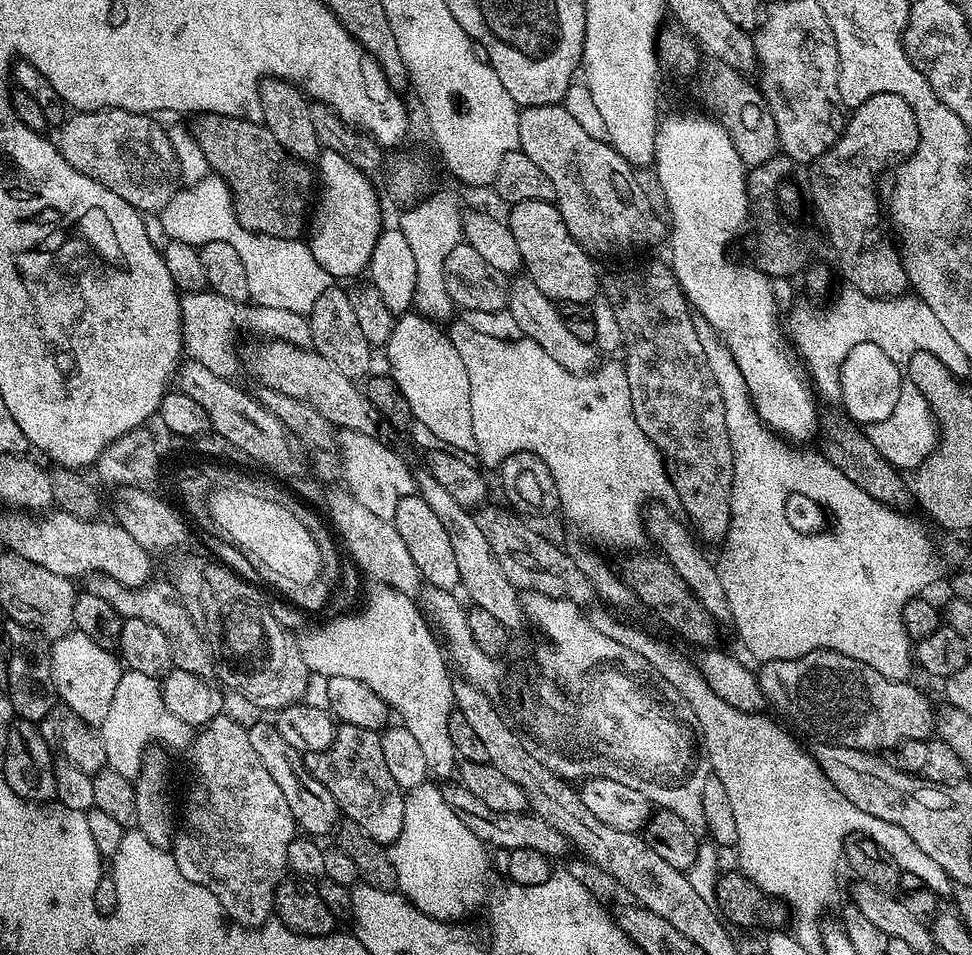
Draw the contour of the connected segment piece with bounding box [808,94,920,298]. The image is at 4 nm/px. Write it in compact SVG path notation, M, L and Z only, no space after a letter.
M874 94L874 98L866 98L866 102L851 109L844 125L844 133L836 139L832 148L822 153L811 165L812 173L808 176L808 184L812 187L812 204L824 219L828 240L840 263L840 272L848 279L845 281L851 287L867 296L891 298L905 295L909 291L908 274L899 247L894 243L893 237L891 240L884 233L884 224L880 221L882 204L876 201L876 179L887 164L895 165L911 156L919 141L918 122L906 98L898 94Z

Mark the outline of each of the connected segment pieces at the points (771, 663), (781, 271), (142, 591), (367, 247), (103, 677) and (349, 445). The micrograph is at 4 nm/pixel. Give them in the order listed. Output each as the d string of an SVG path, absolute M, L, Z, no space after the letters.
M819 648L817 652L793 660L765 660L759 665L758 675L765 701L771 707L773 704L793 724L791 727L797 733L805 732L806 735L813 736L813 741L821 744L876 752L884 750L880 748L895 750L907 740L928 740L931 732L933 735L934 712L932 716L932 704L926 693L919 692L912 682L886 678L878 674L874 666L866 666L866 662L855 660L846 654Z
M777 154L771 156L765 164L759 164L748 172L748 198L754 213L754 224L756 220L756 241L752 244L752 256L756 259L755 267L770 278L796 276L813 263L812 244L808 241L807 234L798 225L784 220L783 214L780 213L780 189L787 181L784 179L791 174L792 168L794 169L794 161L789 156Z
M107 578L93 580L96 581L90 584L90 590L94 594L98 594L98 598L106 598L106 602L110 602L110 606L114 606L114 610L118 610L118 614L125 620L142 618L142 622L150 622L150 626L158 626L158 630L162 630L162 634L166 634L172 663L175 667L205 678L213 675L214 661L212 652L208 649L208 643L202 638L198 626L194 626L190 614L184 608L183 600L177 596L176 589L171 583L149 582L140 588L127 588Z
M324 150L318 157L318 200L316 217L311 217L312 240L307 246L314 254L314 262L337 281L363 273L371 262L371 254L382 231L380 224L380 196L368 181L361 165L343 154Z
M78 631L67 632L62 638L51 641L52 681L59 703L74 710L88 724L99 726L109 713L114 690L122 673L122 664L115 651L98 646Z
M341 431L338 436L340 442L340 468L344 472L346 491L362 506L366 506L378 518L392 521L398 510L398 502L402 498L413 495L417 491L416 478L413 469L404 465L404 460L392 448L387 448L380 438L370 434Z

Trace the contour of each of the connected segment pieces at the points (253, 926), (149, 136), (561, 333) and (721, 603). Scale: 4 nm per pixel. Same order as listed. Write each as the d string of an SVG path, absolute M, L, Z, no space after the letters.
M221 714L212 719L199 729L196 741L192 744L192 768L196 771L196 781L192 784L192 789L188 792L188 801L184 804L184 828L177 827L170 841L170 855L178 866L181 880L194 882L197 888L210 890L212 896L218 898L220 911L232 921L233 924L249 930L259 930L264 927L267 920L273 919L276 907L276 888L286 879L288 872L288 859L286 850L290 850L290 842L296 839L298 829L294 814L290 814L290 806L286 806L286 797L282 795L282 790L274 778L270 778L270 770L262 766L262 758L258 758L258 753L250 746L247 727L236 720L231 720L228 714Z
M98 108L90 112L77 111L75 114L69 115L65 119L64 123L59 125L58 132L60 132L60 140L58 139L58 147L62 158L66 158L70 166L74 167L74 170L78 170L79 173L86 174L88 178L92 178L102 186L106 186L107 189L114 191L114 194L123 198L130 205L140 210L141 213L158 214L164 209L172 200L172 195L178 191L178 183L176 179L179 178L180 172L178 167L178 161L175 158L174 148L171 145L170 138L168 137L165 125L155 124L151 115L142 112L127 112L126 110L118 110L117 108Z
M517 275L511 281L506 311L514 314L521 337L538 342L538 346L542 346L542 350L546 350L546 354L550 354L550 358L558 362L558 366L581 374L587 374L597 367L597 349L592 344L574 338L574 334L570 334L570 329L566 327L564 321L564 312L556 301L546 298L546 294L542 294L542 290L538 290L538 286L534 286L534 282L528 279L527 275Z
M664 502L649 503L646 508L647 535L661 548L657 549L665 560L672 563L674 570L678 570L682 582L688 584L690 591L696 595L698 603L712 615L713 620L717 622L731 621L730 606L726 602L726 590L722 590L717 565L713 561L712 564L708 561L707 554L703 552L705 549L698 543L697 537L690 531L689 525L679 515L677 516L664 505Z

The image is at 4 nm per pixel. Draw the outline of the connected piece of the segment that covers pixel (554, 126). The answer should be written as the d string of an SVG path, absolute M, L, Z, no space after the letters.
M563 103L523 109L518 118L518 138L519 151L524 152L530 162L536 163L546 178L550 178L556 191L554 203L566 222L566 230L570 230L572 237L583 246L585 252L628 252L631 248L656 244L663 236L665 239L665 221L656 217L652 200L636 181L637 173L632 165L626 162L626 158L622 158L622 154L615 152L608 140L590 138L582 130L581 124L570 115L570 110L564 108Z

